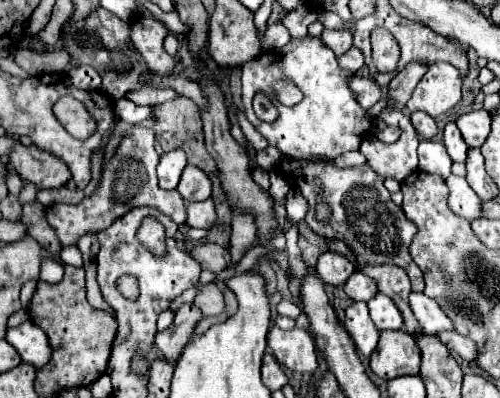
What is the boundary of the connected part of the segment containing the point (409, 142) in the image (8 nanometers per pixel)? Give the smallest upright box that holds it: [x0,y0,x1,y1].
[358,111,418,181]

